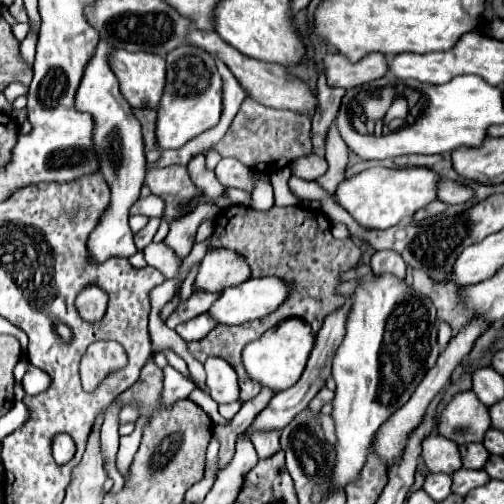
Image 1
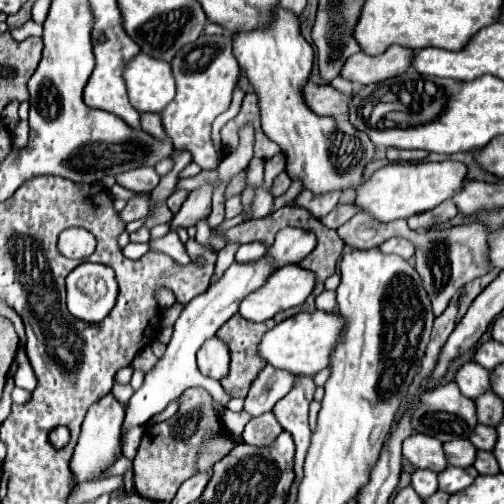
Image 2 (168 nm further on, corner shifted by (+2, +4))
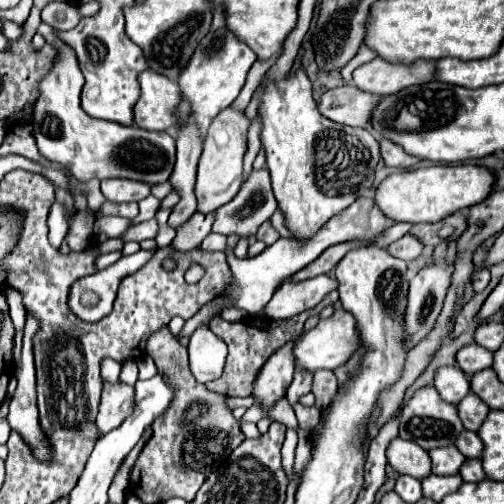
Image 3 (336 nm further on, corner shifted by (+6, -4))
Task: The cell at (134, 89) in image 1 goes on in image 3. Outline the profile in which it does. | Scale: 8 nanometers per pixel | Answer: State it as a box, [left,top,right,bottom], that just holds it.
[135,70,181,130]

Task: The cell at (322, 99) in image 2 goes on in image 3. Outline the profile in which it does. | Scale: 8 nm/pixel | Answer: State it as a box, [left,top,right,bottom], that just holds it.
[319,86,381,128]

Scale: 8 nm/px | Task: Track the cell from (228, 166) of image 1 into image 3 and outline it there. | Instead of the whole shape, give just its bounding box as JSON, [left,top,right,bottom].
[177,28,257,136]

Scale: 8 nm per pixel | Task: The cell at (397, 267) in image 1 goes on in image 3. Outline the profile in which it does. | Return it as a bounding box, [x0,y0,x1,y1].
[387,234,423,260]

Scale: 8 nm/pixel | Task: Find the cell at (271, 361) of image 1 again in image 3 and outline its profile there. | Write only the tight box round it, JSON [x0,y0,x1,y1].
[293,310,361,372]

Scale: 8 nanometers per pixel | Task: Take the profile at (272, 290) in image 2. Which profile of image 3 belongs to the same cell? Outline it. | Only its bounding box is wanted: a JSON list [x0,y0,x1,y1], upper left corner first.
[265,276,337,320]

